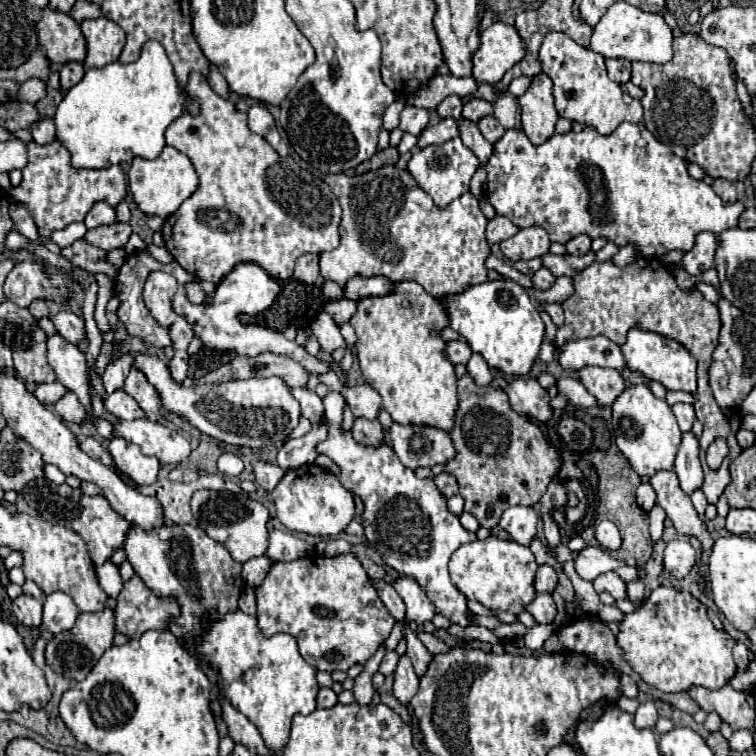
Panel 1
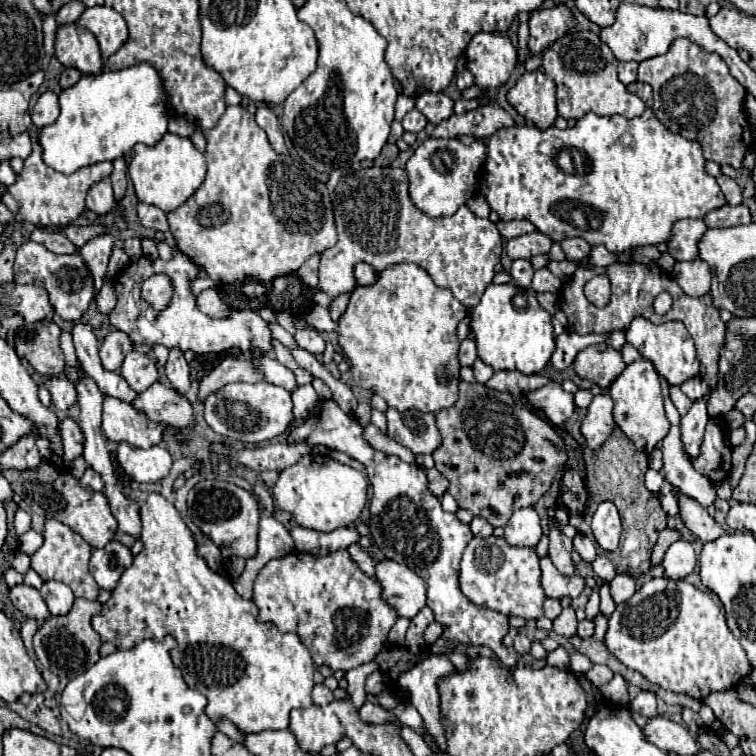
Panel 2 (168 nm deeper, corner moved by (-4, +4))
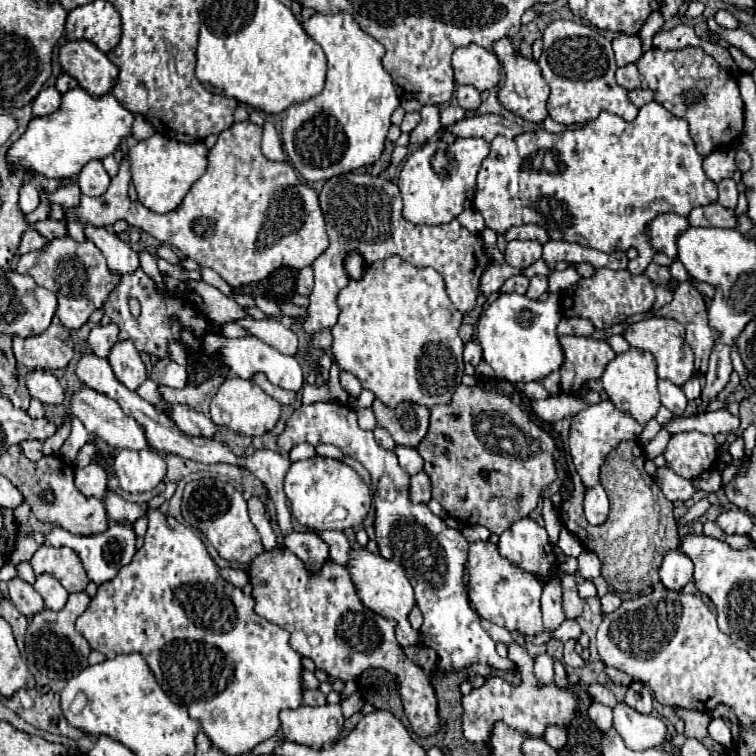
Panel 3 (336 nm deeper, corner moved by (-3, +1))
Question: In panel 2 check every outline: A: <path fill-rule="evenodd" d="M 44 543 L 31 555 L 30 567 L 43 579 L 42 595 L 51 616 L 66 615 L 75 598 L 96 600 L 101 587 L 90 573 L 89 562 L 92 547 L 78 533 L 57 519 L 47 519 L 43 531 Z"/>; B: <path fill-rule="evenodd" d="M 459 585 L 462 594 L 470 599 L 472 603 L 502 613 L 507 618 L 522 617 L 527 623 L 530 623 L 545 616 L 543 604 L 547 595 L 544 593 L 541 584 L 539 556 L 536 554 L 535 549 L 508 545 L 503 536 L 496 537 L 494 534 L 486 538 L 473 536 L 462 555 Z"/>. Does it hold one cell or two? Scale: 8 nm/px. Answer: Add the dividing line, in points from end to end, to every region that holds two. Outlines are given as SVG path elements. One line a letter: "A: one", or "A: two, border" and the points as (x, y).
A: two, border (43, 581), (48, 579), (61, 580), (75, 597)
B: one

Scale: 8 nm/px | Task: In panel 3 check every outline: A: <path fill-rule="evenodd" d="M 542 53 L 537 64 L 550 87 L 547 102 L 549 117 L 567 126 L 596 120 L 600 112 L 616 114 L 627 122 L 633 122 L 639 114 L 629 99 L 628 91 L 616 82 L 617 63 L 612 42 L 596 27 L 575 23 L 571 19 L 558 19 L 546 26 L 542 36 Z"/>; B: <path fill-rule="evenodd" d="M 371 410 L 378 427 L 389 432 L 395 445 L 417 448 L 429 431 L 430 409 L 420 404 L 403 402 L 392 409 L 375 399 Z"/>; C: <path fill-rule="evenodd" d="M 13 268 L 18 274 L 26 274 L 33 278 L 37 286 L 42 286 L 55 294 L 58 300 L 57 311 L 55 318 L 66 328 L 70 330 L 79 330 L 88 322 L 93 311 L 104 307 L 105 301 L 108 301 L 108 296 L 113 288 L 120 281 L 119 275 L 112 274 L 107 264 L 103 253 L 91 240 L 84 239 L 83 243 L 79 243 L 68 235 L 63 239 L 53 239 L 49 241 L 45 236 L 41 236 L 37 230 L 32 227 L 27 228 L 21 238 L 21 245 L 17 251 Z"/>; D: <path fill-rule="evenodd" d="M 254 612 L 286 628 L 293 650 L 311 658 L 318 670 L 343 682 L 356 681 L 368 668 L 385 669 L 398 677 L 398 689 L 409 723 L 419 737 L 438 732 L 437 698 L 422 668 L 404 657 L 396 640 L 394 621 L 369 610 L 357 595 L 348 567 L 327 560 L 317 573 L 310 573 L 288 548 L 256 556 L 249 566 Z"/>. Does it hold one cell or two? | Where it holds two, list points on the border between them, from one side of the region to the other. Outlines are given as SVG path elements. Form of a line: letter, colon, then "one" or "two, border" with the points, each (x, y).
A: one
B: one
C: two, border (49, 243), (39, 249), (20, 253), (17, 256)
D: one

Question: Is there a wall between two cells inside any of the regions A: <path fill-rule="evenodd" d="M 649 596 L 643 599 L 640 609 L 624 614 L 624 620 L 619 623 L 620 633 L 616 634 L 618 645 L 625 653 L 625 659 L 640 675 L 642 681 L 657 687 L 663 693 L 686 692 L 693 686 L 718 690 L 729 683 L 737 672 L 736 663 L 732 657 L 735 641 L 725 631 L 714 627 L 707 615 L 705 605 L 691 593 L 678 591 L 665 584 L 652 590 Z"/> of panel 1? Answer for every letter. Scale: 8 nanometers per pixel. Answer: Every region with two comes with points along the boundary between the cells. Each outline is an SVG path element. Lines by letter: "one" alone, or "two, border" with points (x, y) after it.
A: one

